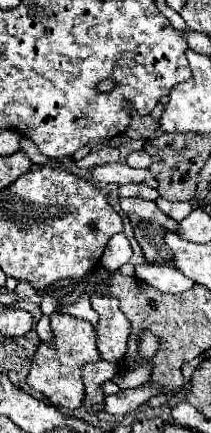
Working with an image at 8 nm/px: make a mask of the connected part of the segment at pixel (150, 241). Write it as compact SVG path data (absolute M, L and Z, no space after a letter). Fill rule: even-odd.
M139 197L133 199L119 199L123 213L131 219L135 229L135 239L143 247L145 259L151 263L165 263L169 261L169 251L163 245L163 233L177 231L177 223L169 219L163 211L157 209L153 201L145 201ZM161 249L161 251L159 251Z

